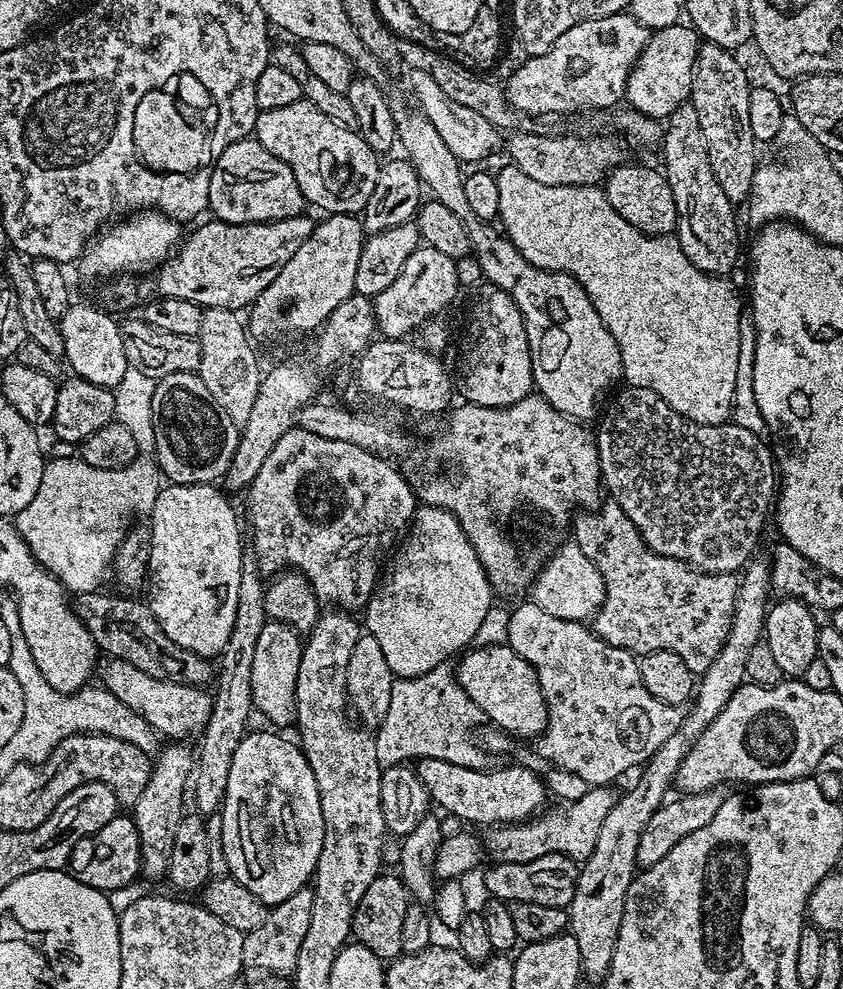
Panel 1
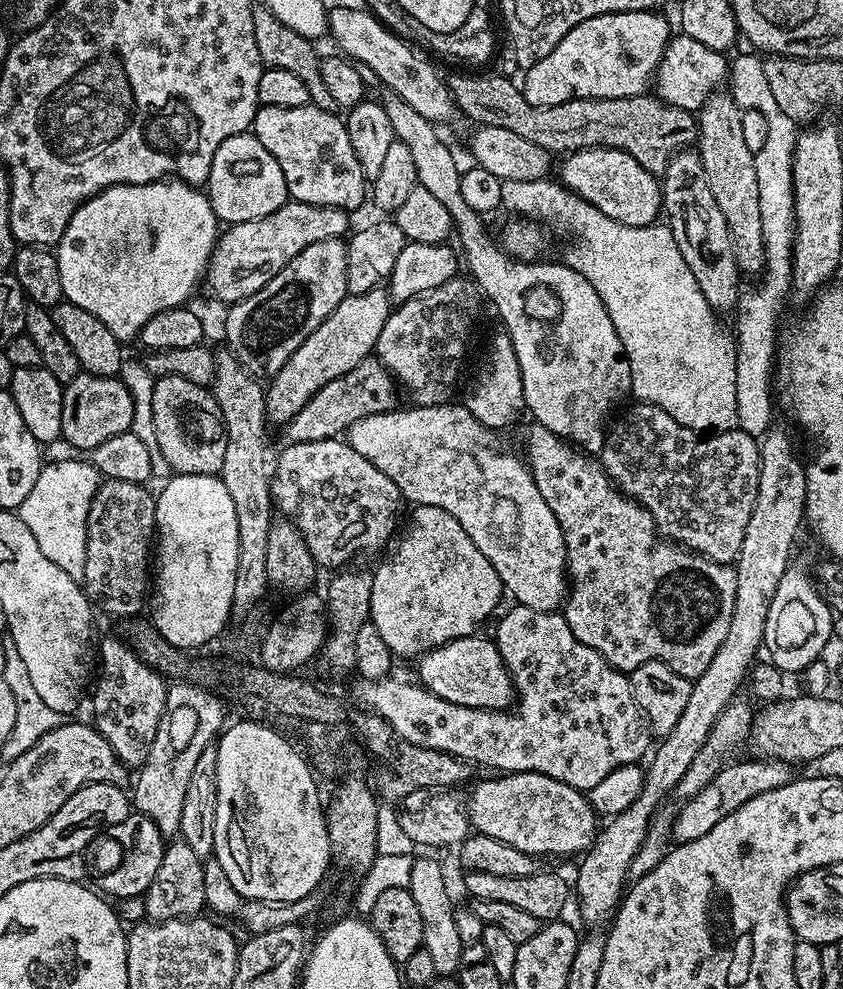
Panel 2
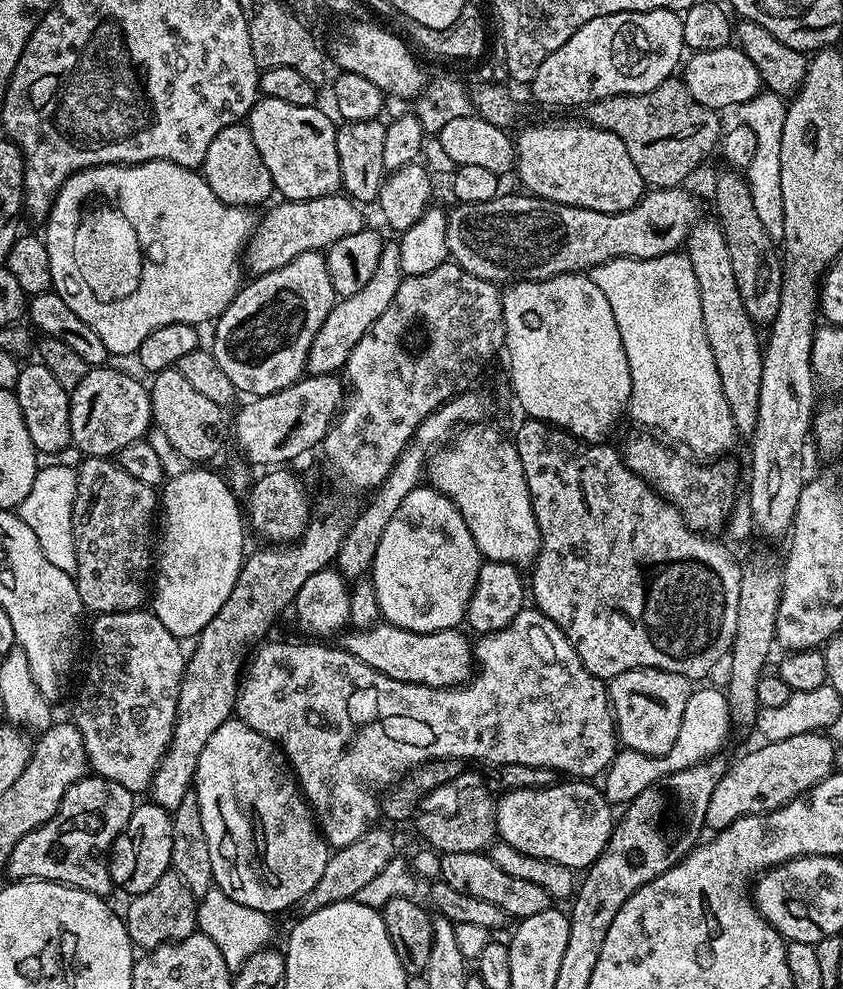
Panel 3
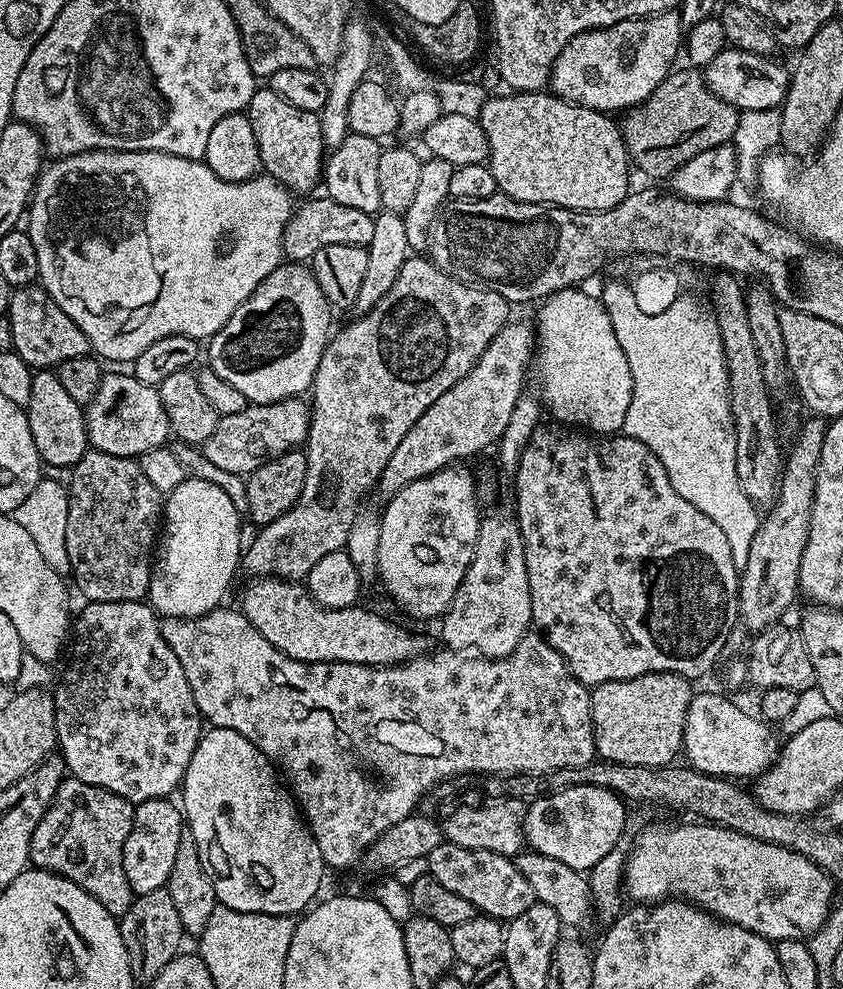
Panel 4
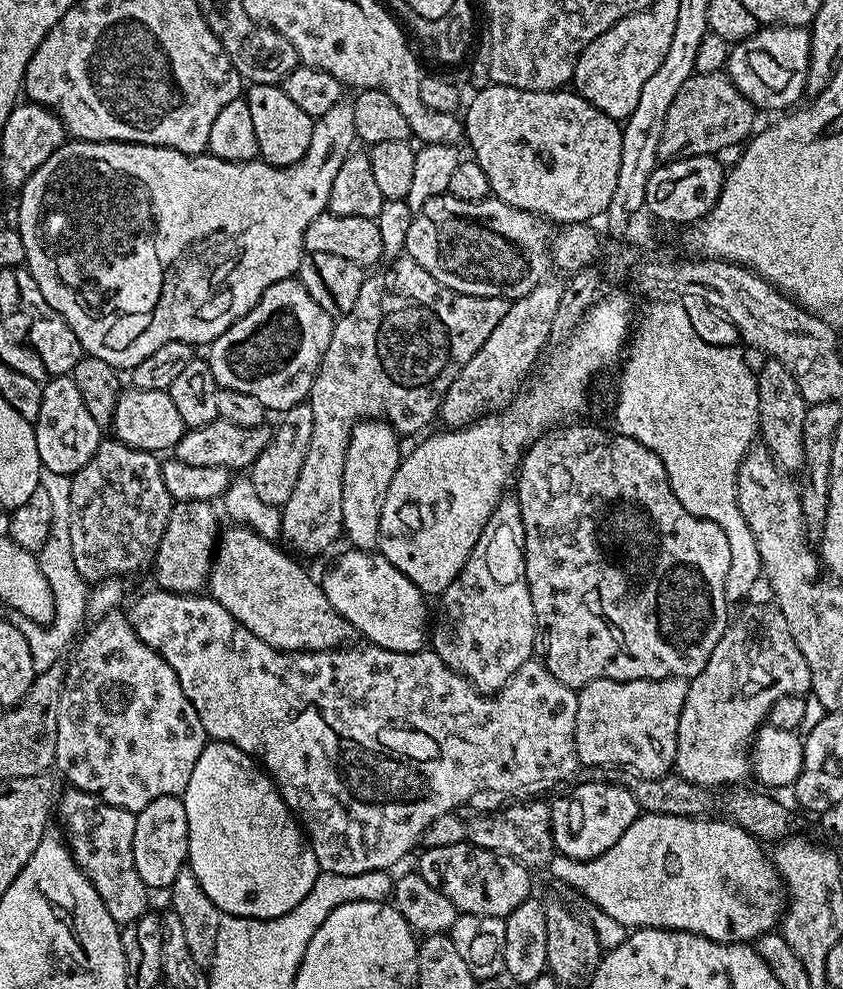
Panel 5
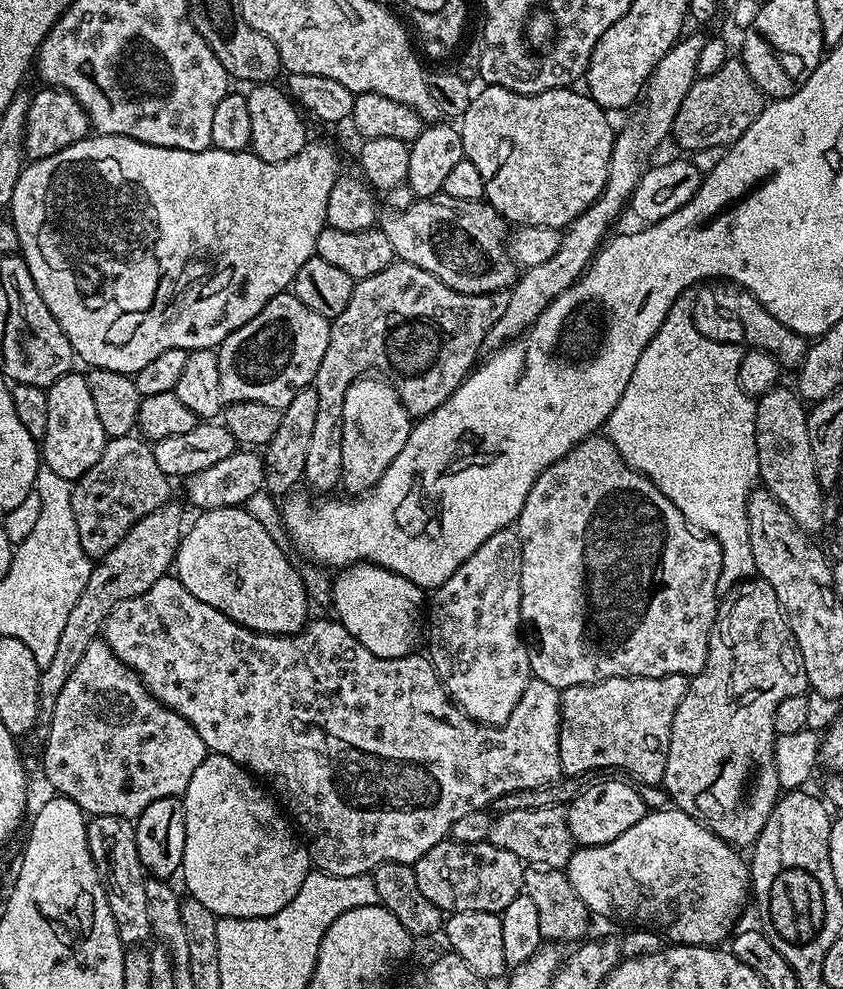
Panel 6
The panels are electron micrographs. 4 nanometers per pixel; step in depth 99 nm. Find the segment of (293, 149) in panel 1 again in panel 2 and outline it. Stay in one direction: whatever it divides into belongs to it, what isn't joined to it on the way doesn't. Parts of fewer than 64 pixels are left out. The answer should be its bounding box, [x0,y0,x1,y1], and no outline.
[251,103,366,210]

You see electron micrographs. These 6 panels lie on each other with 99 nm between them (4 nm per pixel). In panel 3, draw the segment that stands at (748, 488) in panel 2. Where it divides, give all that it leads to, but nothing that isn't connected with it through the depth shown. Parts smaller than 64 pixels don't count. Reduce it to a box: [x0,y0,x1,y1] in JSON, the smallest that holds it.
[620,432,738,534]

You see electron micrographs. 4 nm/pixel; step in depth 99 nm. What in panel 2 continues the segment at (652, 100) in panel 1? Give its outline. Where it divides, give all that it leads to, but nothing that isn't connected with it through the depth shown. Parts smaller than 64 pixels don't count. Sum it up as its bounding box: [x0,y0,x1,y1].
[654,34,730,114]

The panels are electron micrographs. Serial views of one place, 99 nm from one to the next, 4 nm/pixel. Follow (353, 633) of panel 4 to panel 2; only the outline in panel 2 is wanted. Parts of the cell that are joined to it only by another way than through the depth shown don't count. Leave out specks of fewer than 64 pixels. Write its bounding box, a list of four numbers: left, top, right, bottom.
[419,634,517,710]

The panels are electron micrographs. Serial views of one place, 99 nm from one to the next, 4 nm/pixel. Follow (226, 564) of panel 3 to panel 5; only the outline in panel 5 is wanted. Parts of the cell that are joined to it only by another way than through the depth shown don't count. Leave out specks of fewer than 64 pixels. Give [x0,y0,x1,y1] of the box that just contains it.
[154,500,218,594]

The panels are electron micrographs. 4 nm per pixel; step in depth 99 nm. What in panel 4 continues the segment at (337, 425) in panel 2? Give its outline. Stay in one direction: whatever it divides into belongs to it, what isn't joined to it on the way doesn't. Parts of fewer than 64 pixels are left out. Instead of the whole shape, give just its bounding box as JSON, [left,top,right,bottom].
[202,399,312,474]

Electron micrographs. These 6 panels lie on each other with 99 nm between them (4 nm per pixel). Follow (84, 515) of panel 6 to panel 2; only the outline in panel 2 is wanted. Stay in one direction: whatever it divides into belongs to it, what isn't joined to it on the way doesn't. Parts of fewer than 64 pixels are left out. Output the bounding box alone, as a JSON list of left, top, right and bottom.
[82,480,156,617]

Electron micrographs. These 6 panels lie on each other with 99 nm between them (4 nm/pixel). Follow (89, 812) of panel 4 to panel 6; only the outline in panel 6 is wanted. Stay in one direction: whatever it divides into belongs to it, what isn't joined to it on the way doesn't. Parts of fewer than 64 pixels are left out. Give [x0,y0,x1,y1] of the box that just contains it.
[88,816,152,946]

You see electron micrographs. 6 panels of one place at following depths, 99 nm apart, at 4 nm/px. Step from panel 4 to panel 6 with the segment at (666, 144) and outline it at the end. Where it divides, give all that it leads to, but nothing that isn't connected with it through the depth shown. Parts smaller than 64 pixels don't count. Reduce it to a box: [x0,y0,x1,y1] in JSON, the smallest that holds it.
[671,58,766,154]

